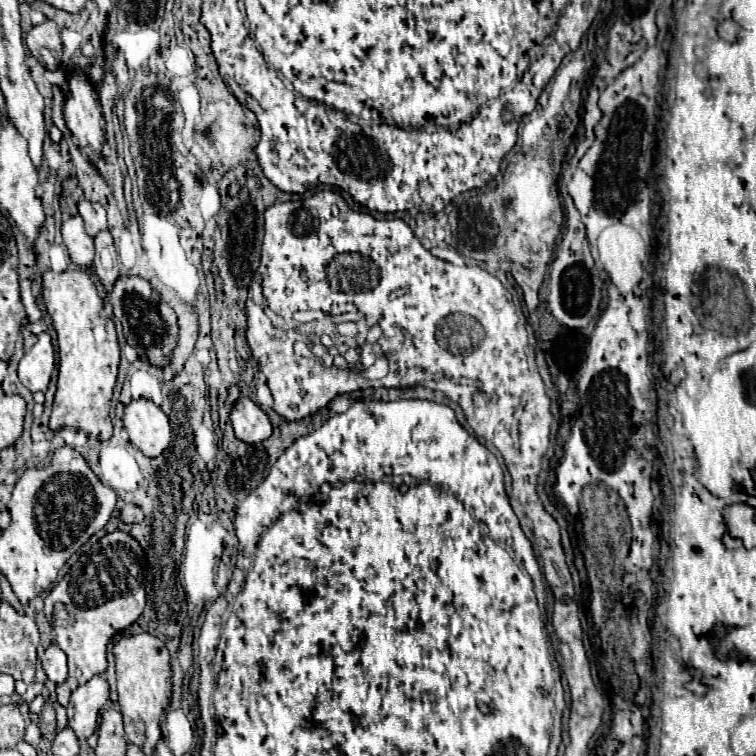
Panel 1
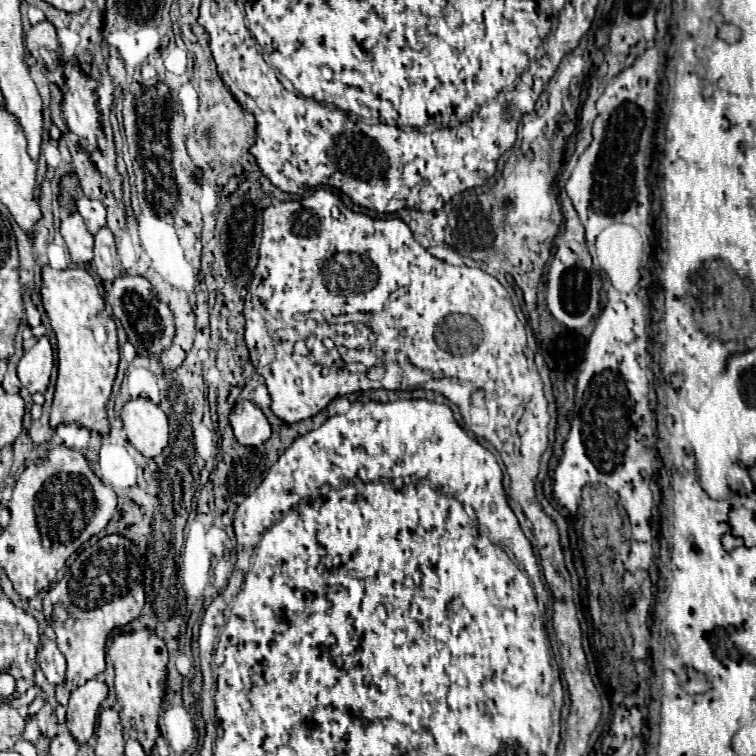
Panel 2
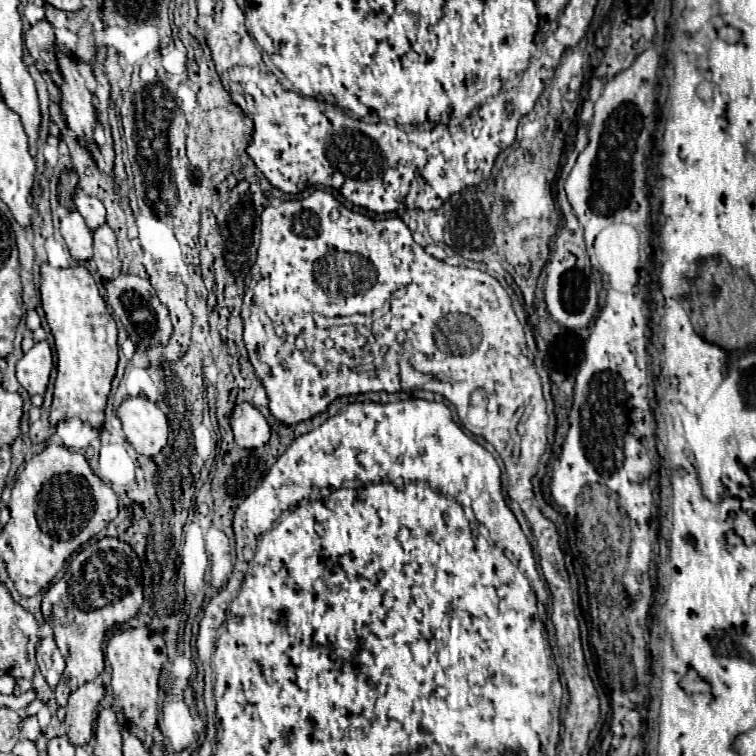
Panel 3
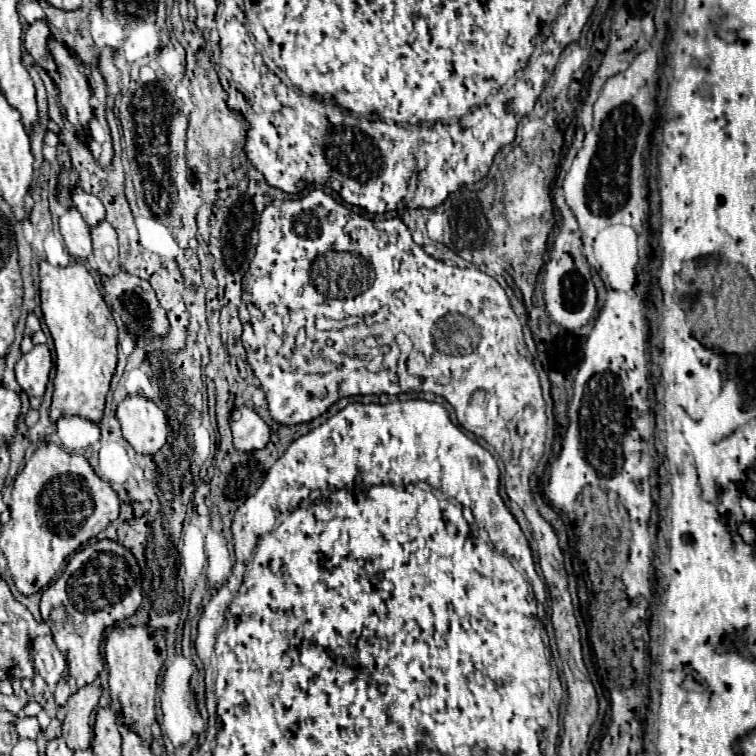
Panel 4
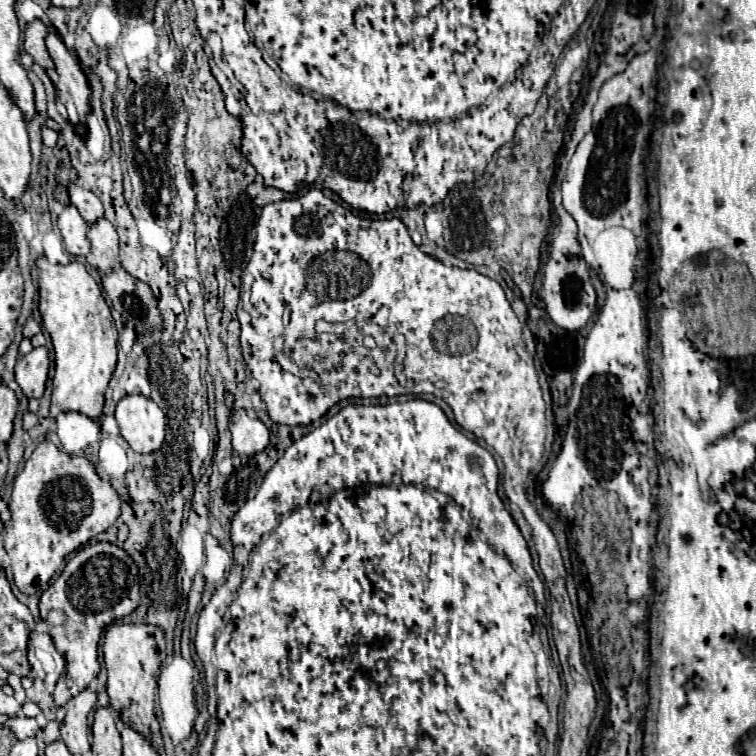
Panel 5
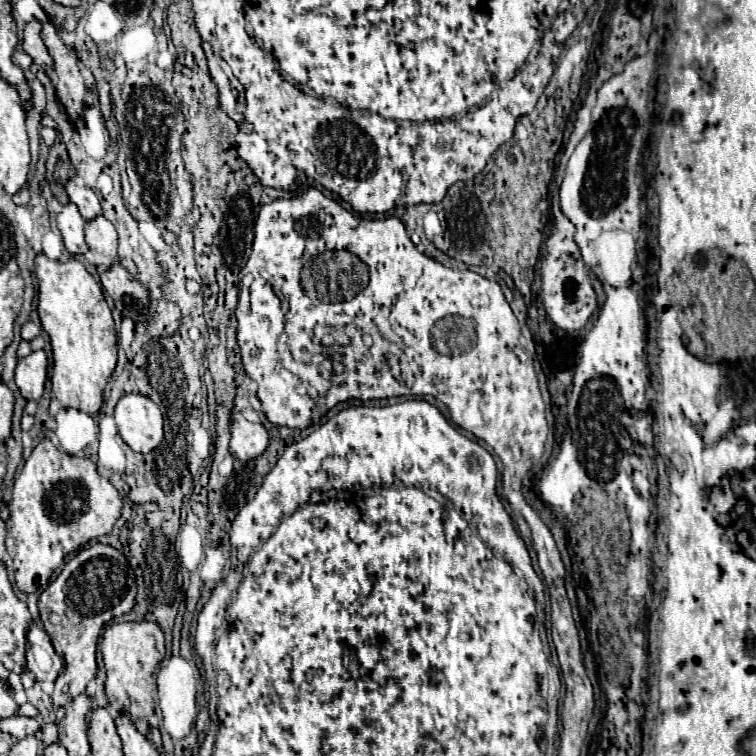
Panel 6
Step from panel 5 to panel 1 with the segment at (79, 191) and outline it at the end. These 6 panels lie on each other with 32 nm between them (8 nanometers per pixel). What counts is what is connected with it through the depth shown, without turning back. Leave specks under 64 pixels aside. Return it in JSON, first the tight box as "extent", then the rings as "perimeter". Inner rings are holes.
{"extent":[78,200,106,238],"perimeter":[[[80,200],[78,202],[78,210],[80,210],[80,216],[84,220],[84,226],[86,226],[86,232],[88,236],[96,238],[98,232],[106,230],[106,212],[100,204],[94,204],[94,202],[88,202],[88,200]]]}

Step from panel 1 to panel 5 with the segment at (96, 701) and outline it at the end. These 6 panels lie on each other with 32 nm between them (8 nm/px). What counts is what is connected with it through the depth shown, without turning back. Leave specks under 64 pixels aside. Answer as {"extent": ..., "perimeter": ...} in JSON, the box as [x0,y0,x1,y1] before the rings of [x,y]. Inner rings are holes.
{"extent":[60,688,98,754],"perimeter":[[[84,688],[80,694],[72,696],[66,704],[66,718],[60,724],[62,740],[68,744],[72,754],[90,750],[90,726],[88,714],[94,710],[98,694],[90,688]]]}

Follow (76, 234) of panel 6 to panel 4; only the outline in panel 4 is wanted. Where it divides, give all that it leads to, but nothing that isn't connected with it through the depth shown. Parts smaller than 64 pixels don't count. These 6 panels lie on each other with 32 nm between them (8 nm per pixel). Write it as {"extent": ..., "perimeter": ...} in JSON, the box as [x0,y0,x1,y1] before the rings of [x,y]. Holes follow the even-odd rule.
{"extent":[60,208,92,258],"perimeter":[[[70,208],[64,216],[60,216],[60,232],[64,236],[68,252],[74,258],[88,258],[92,254],[90,228],[76,208]]]}

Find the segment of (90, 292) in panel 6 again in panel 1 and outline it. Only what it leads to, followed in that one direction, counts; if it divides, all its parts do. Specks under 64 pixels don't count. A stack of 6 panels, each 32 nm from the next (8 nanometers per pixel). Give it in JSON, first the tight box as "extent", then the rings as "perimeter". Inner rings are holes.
{"extent":[44,272,120,440],"perimeter":[[[44,272],[44,304],[58,334],[58,390],[52,404],[50,430],[74,428],[90,438],[108,440],[112,436],[110,402],[116,386],[120,348],[112,318],[104,314],[104,302],[96,292],[88,272]]]}

